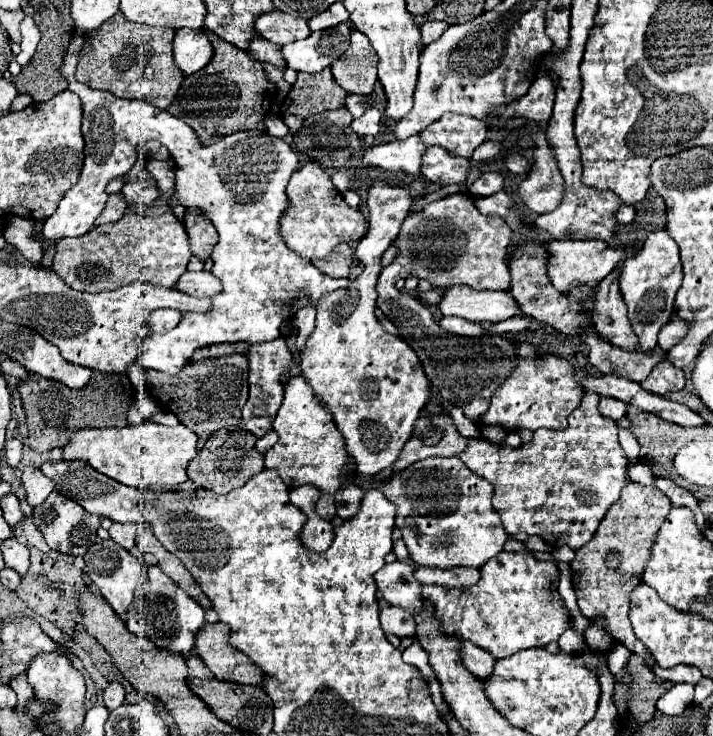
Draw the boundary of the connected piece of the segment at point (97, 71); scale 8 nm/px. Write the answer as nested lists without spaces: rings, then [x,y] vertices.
[[[117,12],[101,24],[99,30],[85,34],[75,78],[91,88],[109,90],[121,98],[137,98],[165,110],[183,82],[183,72],[175,66],[171,54],[175,30],[163,26],[145,26],[123,20]]]

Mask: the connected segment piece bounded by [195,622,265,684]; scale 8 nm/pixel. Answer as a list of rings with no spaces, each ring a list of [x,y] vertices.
[[[223,622],[205,624],[197,634],[195,652],[219,680],[239,684],[263,684],[263,670],[259,670],[259,666],[255,666],[249,656],[241,654],[241,650],[235,650],[229,644],[229,636],[231,630]]]

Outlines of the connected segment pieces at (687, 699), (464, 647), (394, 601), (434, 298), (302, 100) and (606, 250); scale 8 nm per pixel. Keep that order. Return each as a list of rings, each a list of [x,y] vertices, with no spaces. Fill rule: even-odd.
[[[681,682],[681,684],[675,684],[669,692],[665,692],[657,700],[657,710],[669,716],[675,716],[675,714],[681,714],[691,702],[693,702],[693,684]]]
[[[461,642],[461,664],[475,674],[477,678],[485,678],[491,674],[493,670],[493,662],[495,658],[491,654],[487,654],[485,650],[481,650],[479,646],[473,646],[469,642]]]
[[[407,562],[385,564],[377,574],[375,582],[381,596],[389,606],[407,610],[411,616],[417,616],[425,608],[425,598],[421,596],[421,582],[415,580],[413,568]]]
[[[433,288],[427,292],[418,291],[418,298],[428,306],[436,306],[437,304],[439,304],[442,295],[443,289],[439,288]]]
[[[329,68],[317,74],[299,72],[297,82],[291,86],[285,104],[281,106],[281,116],[301,116],[309,118],[327,110],[337,110],[345,106],[347,92],[337,86]]]
[[[545,240],[545,246],[547,246],[547,252],[549,252],[549,260],[547,260],[549,280],[559,292],[565,294],[575,284],[587,284],[587,286],[595,288],[619,264],[619,260],[623,262],[625,258],[634,256],[640,251],[643,247],[643,241],[636,240],[634,251],[619,250],[619,248],[613,248],[608,243],[599,240]]]

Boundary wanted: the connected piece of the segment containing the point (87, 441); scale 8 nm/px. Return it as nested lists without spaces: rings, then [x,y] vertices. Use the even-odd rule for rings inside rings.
[[[151,420],[141,422],[137,426],[129,424],[125,428],[85,428],[85,430],[77,430],[69,436],[69,442],[63,446],[63,460],[81,460],[89,466],[93,466],[97,472],[123,482],[127,486],[145,490],[149,486],[161,486],[161,488],[175,488],[181,482],[187,480],[187,464],[189,460],[195,458],[197,454],[197,434],[191,432],[187,426],[179,424],[175,428],[163,426],[163,424],[155,424]]]

